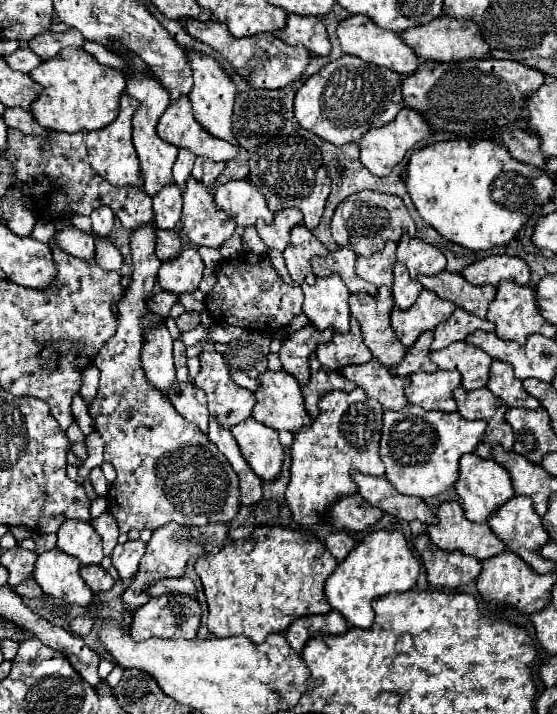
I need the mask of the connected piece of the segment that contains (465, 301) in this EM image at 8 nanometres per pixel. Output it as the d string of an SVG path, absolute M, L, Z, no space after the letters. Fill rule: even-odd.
M439 271L437 275L419 275L417 281L429 289L435 291L441 299L453 301L457 307L477 315L485 317L489 303L495 299L495 287L493 285L471 285L463 279L459 273L451 271Z

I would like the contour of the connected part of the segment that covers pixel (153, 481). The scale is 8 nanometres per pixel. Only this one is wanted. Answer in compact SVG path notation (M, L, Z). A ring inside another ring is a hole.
M145 225L145 227L139 227L137 231L133 231L131 235L131 257L133 257L133 275L131 275L131 283L129 287L123 291L123 303L119 303L119 319L117 319L117 333L113 335L113 339L109 339L109 343L105 343L101 347L101 351L97 353L97 359L93 359L93 363L99 367L101 371L101 379L99 379L99 391L95 395L95 399L91 401L89 405L89 415L93 419L93 427L95 431L103 437L105 441L105 461L109 461L115 471L117 471L117 479L111 483L109 487L109 493L107 493L107 511L117 519L119 523L119 531L121 533L127 533L131 529L159 529L163 527L165 523L169 521L175 521L179 525L209 525L209 523L229 523L237 511L239 511L239 477L237 473L233 471L233 467L229 465L227 457L223 453L219 453L217 445L213 441L209 441L209 437L205 433L199 431L197 425L185 421L181 415L177 415L175 407L169 403L169 399L165 399L165 395L161 395L159 391L153 391L153 387L149 387L149 381L145 379L145 373L141 371L141 359L139 359L139 353L141 353L141 345L143 345L143 327L141 327L141 319L145 317L145 311L147 311L147 299L149 299L149 293L153 291L153 285L155 285L155 279L157 279L157 271L161 267L161 261L155 257L155 227L153 225Z

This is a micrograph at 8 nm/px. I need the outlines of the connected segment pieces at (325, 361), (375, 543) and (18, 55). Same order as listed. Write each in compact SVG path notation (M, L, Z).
M351 317L351 329L347 331L347 335L335 333L331 341L323 343L323 347L317 347L315 353L321 365L333 371L339 371L341 367L351 363L367 363L369 359L373 359L371 351L363 343L359 323L353 317Z
M371 531L329 575L325 583L325 597L333 609L337 609L353 627L369 629L375 613L371 601L383 597L391 591L403 593L409 591L419 575L419 561L407 547L407 541L401 531Z
M17 49L5 61L9 63L11 69L23 71L23 73L31 73L37 65L41 65L41 57L37 57L31 49Z

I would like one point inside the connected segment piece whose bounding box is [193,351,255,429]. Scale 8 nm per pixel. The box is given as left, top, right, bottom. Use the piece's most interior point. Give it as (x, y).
(229, 404)

